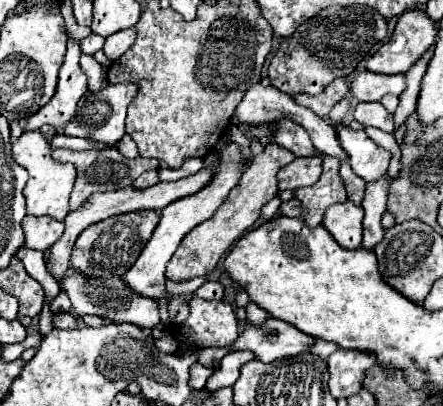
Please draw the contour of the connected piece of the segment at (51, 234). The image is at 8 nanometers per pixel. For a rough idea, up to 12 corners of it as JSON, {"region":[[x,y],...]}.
{"region":[[50,216],[22,220],[24,244],[46,252],[62,236],[64,222]]}

